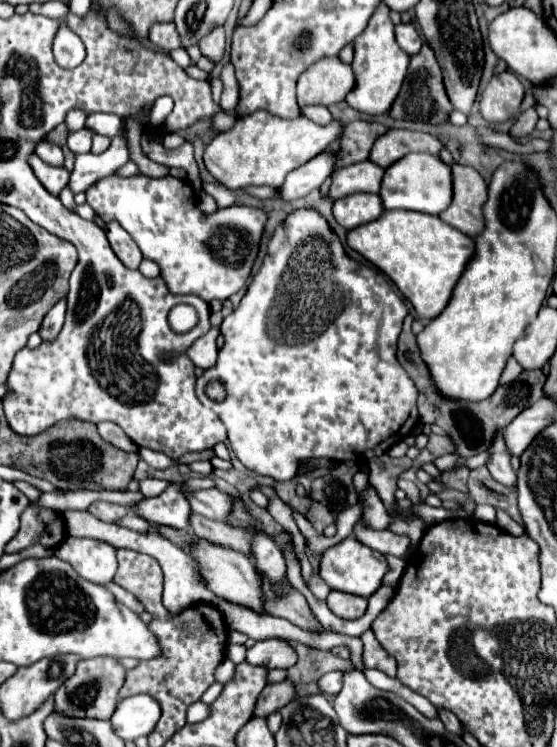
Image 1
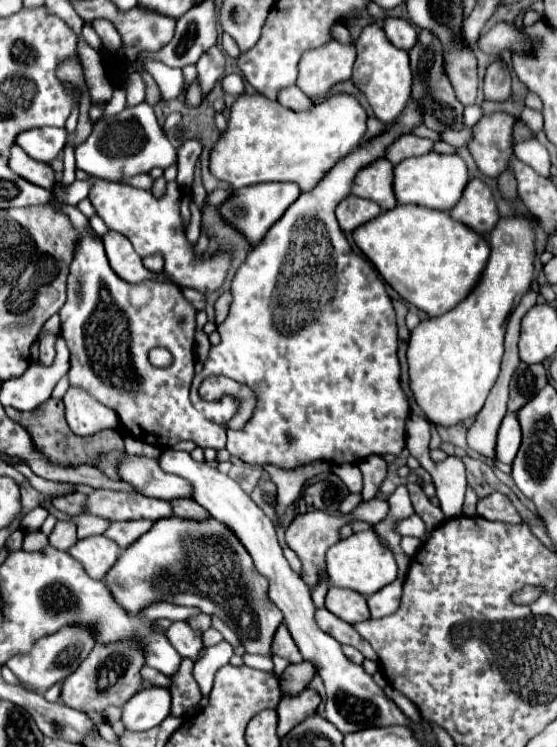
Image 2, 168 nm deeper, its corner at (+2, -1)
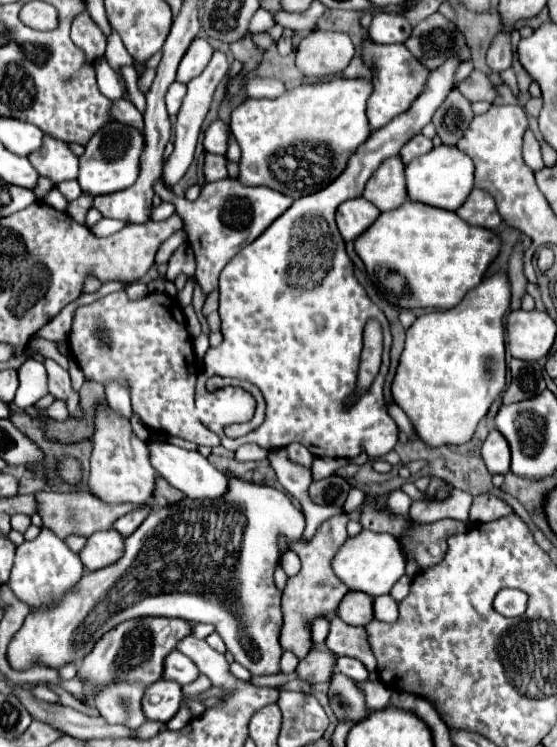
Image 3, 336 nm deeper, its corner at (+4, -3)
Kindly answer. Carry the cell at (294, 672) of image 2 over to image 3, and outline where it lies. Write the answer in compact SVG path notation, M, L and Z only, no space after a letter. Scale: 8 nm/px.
M322 647L320 649L312 649L296 667L296 675L298 679L306 681L306 683L326 683L330 681L330 675L334 671L334 663L336 663L336 657L326 649Z

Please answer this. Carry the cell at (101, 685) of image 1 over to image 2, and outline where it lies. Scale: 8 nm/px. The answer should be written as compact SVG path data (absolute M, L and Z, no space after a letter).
M116 641L116 645L96 645L92 653L78 665L78 669L64 681L62 701L72 709L98 713L102 713L110 705L122 707L140 689L142 667L144 667L144 653L140 653L136 645L128 645L128 641Z

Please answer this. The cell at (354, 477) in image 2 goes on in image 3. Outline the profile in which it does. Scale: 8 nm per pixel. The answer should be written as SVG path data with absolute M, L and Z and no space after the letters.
M354 485L354 489L348 493L348 499L344 503L344 511L348 511L348 513L356 511L356 509L362 507L362 503L364 503L364 491Z

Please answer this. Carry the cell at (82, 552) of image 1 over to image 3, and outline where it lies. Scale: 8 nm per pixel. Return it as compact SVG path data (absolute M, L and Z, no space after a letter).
M98 531L88 537L86 547L80 551L80 559L88 571L98 571L116 563L124 553L124 539L118 531Z

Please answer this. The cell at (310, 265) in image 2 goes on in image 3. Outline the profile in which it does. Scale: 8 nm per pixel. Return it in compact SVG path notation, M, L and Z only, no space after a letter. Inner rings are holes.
M452 55L446 59L444 65L430 71L424 91L418 95L412 107L406 113L392 119L386 127L372 131L370 137L350 155L346 169L342 171L342 175L338 175L338 179L334 179L334 183L330 183L316 195L306 195L302 199L296 199L286 213L282 213L254 243L244 247L224 267L220 275L220 319L222 319L224 341L222 345L208 349L204 355L204 371L202 377L198 375L198 385L196 385L196 411L200 421L222 439L222 445L226 449L236 451L240 445L256 443L266 451L274 451L286 447L292 441L298 441L314 457L350 459L360 453L366 453L370 459L378 459L396 447L398 425L388 415L388 405L384 399L384 379L390 365L390 345L392 345L390 323L386 315L370 301L364 287L358 283L354 275L354 263L346 253L344 239L334 221L334 213L342 201L356 199L362 195L362 187L370 179L372 171L376 171L384 159L398 155L404 143L408 143L414 135L422 133L422 129L430 123L434 111L442 105L446 95L452 91L454 75L460 63L462 63L460 55ZM370 317L376 317L382 323L384 355L382 355L380 373L376 375L370 389L362 395L356 395L358 363L362 351L362 329ZM212 375L248 379L262 391L266 399L266 419L258 429L250 431L240 439L228 439L220 425L214 427L210 401L208 397L204 397L210 395L204 385L206 379Z

